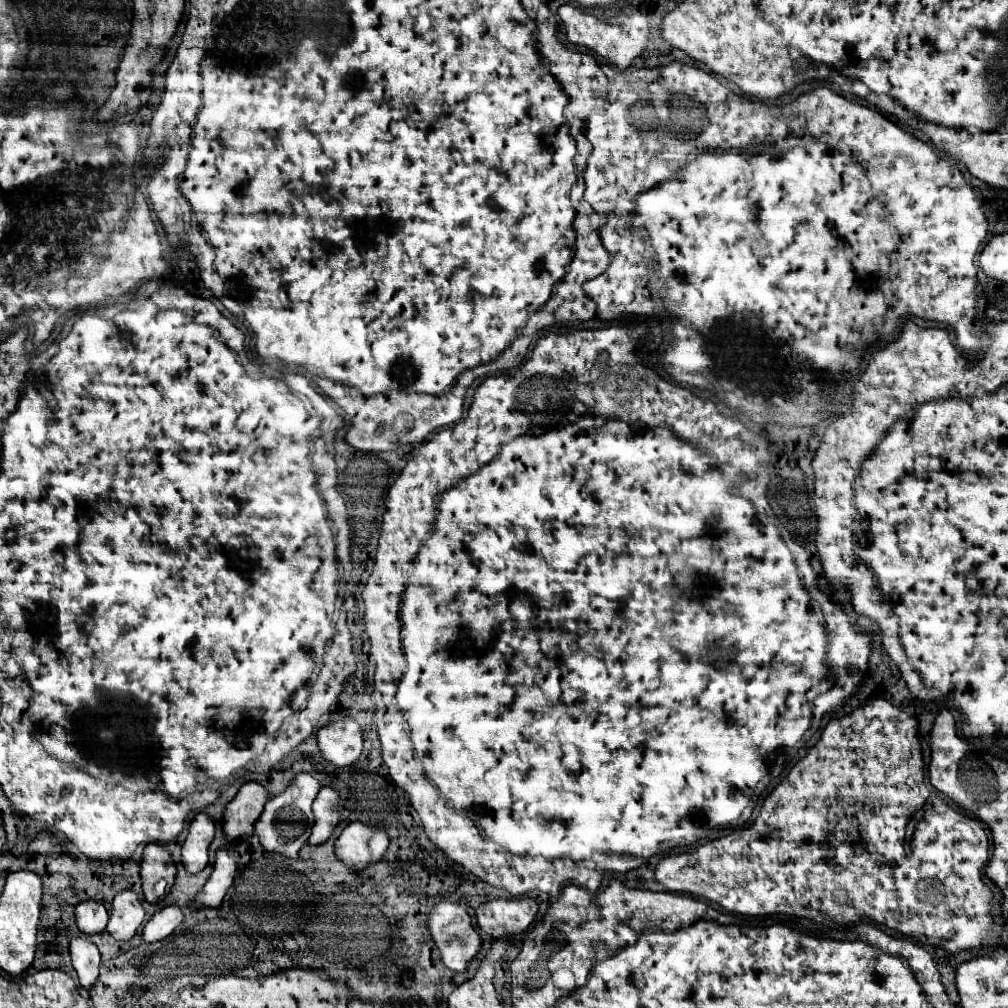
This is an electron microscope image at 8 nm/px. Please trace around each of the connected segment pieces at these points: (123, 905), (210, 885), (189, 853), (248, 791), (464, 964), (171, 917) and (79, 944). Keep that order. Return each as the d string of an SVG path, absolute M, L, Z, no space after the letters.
M131 889L121 891L113 899L107 931L117 941L129 941L137 933L139 925L143 923L143 917L145 917L145 911L141 907L141 901L137 899L137 893Z
M231 847L219 849L217 851L217 859L213 865L213 873L209 877L209 881L205 883L205 887L191 899L189 907L193 911L199 909L217 909L221 907L221 901L227 893L227 889L233 885L237 873L237 865L235 865L235 855Z
M199 813L189 827L189 835L183 843L181 861L189 873L199 873L207 867L209 861L209 845L215 837L215 823L209 815Z
M245 783L235 799L225 807L223 835L229 843L247 841L253 835L253 825L267 803L267 789L261 783Z
M441 901L435 905L433 913L429 915L429 923L427 923L431 935L433 935L433 941L435 945L439 947L441 951L441 957L443 957L443 963L457 971L457 973L467 973L469 969L469 963L477 957L477 953L481 951L481 935L475 931L473 923L471 923L471 915L467 913L465 907L457 905L457 903L451 903L451 901Z
M177 905L163 907L143 927L143 939L145 939L145 943L163 941L165 937L169 937L179 927L181 921L183 921L183 911Z
M81 935L71 937L71 961L81 987L91 989L99 979L99 949Z

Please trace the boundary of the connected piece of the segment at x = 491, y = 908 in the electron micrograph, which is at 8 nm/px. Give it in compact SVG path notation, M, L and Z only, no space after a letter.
M529 897L493 899L475 909L479 927L491 937L513 939L529 929L537 915L537 903Z

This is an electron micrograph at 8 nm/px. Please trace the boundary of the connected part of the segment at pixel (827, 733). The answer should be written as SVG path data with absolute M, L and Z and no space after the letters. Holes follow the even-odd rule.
M871 697L857 711L853 711L851 715L845 715L845 717L839 719L832 718L827 723L827 727L823 729L823 735L821 735L819 743L815 747L811 747L807 751L807 755L791 769L791 773L767 795L767 799L763 801L761 813L759 813L757 821L753 823L753 827L749 827L747 831L737 831L737 833L733 831L727 837L719 837L715 841L709 841L709 843L697 847L695 851L687 851L687 853L679 853L679 855L661 859L655 867L657 883L661 883L667 891L673 891L673 893L681 891L681 893L691 893L691 895L697 895L697 897L705 897L709 901L719 903L725 911L739 913L739 915L785 913L785 915L807 917L807 919L817 919L819 915L827 915L827 923L831 923L831 921L835 921L835 923L873 921L877 925L897 929L905 937L913 937L921 944L929 944L931 939L933 941L942 939L938 945L953 954L979 947L981 943L985 943L989 939L989 931L991 931L989 905L991 905L993 895L991 895L989 885L985 885L983 879L981 879L981 869L983 869L985 861L989 859L989 837L987 837L985 827L983 827L981 821L971 819L965 813L961 813L959 809L953 809L953 807L945 805L945 802L937 799L937 795L933 791L927 789L924 783L923 753L921 753L921 743L917 739L917 731L919 731L917 719L907 715L905 711L893 707L891 703L885 701L884 697ZM841 817L847 817L855 823L857 837L853 837L853 833L841 831L841 827L837 823ZM909 823L913 825L913 829L907 831Z

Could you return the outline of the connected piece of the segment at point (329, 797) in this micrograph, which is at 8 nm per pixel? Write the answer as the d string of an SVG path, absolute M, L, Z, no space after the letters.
M321 787L317 799L313 801L313 815L315 823L311 829L309 845L321 845L331 837L339 823L339 793L333 787Z

